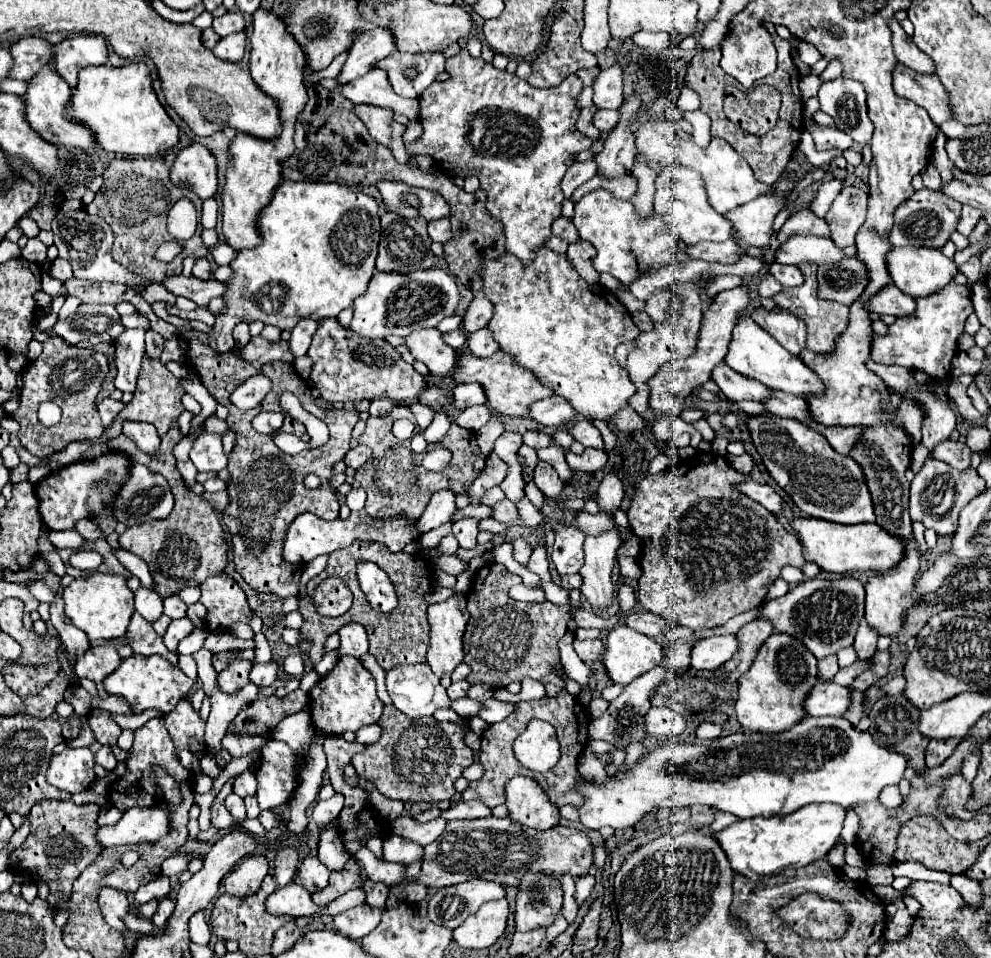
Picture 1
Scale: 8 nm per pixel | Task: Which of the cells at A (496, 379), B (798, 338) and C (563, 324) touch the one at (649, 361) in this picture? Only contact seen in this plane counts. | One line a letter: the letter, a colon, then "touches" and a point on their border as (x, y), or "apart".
A: apart
B: apart
C: touches (632, 383)

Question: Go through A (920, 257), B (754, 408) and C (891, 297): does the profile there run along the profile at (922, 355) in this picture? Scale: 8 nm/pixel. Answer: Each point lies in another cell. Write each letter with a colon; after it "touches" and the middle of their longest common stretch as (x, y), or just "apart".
A: touches (936, 292)
B: apart
C: touches (911, 313)

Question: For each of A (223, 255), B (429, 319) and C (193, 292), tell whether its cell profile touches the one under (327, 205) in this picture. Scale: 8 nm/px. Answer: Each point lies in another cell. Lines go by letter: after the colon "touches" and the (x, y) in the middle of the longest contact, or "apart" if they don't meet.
A: touches (233, 259)
B: touches (366, 288)
C: touches (225, 288)

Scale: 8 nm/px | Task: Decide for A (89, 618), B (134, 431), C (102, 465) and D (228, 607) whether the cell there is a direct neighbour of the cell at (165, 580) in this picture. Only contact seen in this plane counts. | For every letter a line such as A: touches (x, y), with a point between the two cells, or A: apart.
A: apart
B: touches (140, 449)
C: touches (122, 452)
D: touches (211, 577)

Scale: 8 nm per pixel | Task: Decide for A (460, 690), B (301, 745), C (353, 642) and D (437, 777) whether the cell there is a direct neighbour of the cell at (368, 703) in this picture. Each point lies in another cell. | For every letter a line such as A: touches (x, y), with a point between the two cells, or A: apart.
A: apart
B: touches (311, 722)
C: touches (350, 656)
D: touches (381, 715)

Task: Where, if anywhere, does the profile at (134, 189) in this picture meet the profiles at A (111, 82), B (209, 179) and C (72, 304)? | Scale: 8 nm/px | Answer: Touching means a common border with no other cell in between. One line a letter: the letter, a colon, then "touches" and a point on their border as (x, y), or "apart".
A: touches (144, 157)
B: touches (172, 181)
C: apart

